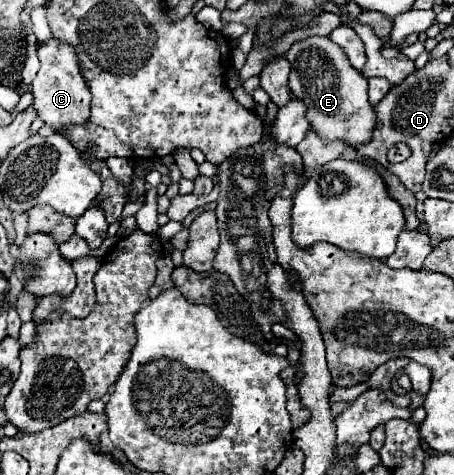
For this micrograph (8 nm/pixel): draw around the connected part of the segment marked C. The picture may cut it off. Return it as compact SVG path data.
M51 38L49 42L39 44L37 56L41 60L41 68L37 72L37 78L31 84L31 94L33 94L31 108L57 134L67 136L65 126L81 126L89 120L91 92L79 72L79 64L77 64L77 56L75 56L73 48Z

